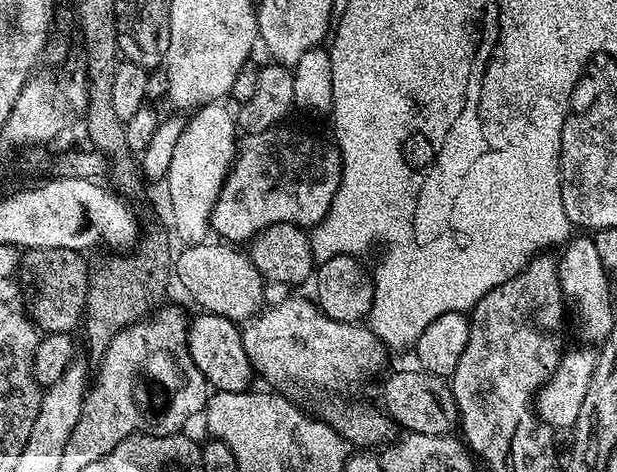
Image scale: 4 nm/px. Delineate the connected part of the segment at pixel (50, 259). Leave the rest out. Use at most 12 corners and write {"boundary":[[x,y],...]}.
{"boundary":[[28,249],[20,280],[43,334],[73,334],[90,266],[77,249]]}

